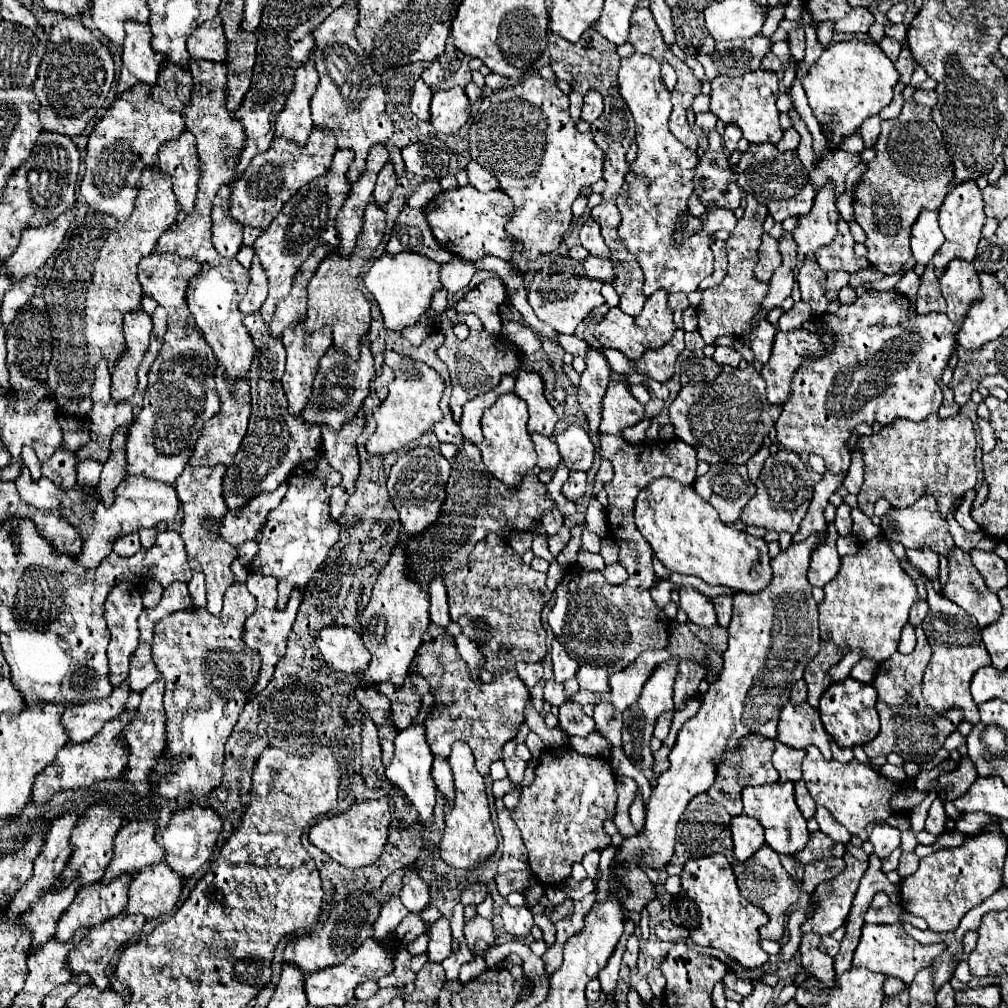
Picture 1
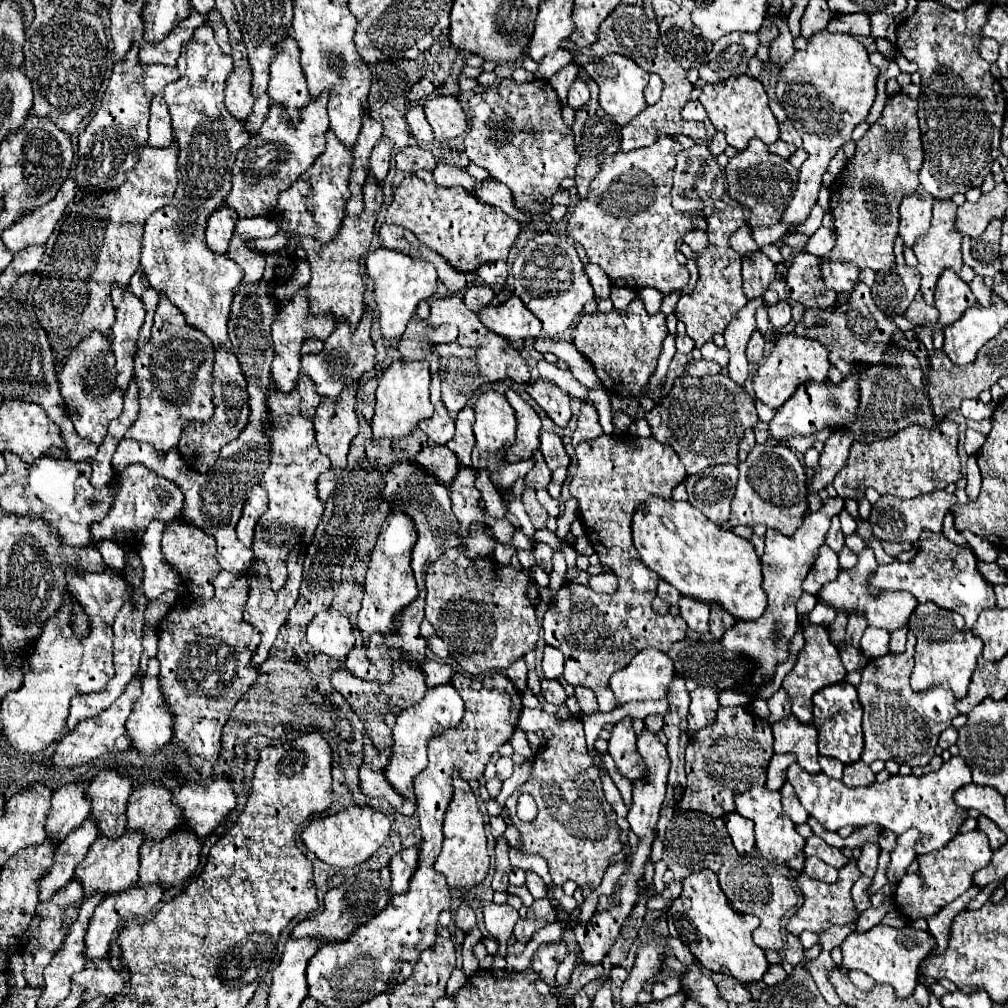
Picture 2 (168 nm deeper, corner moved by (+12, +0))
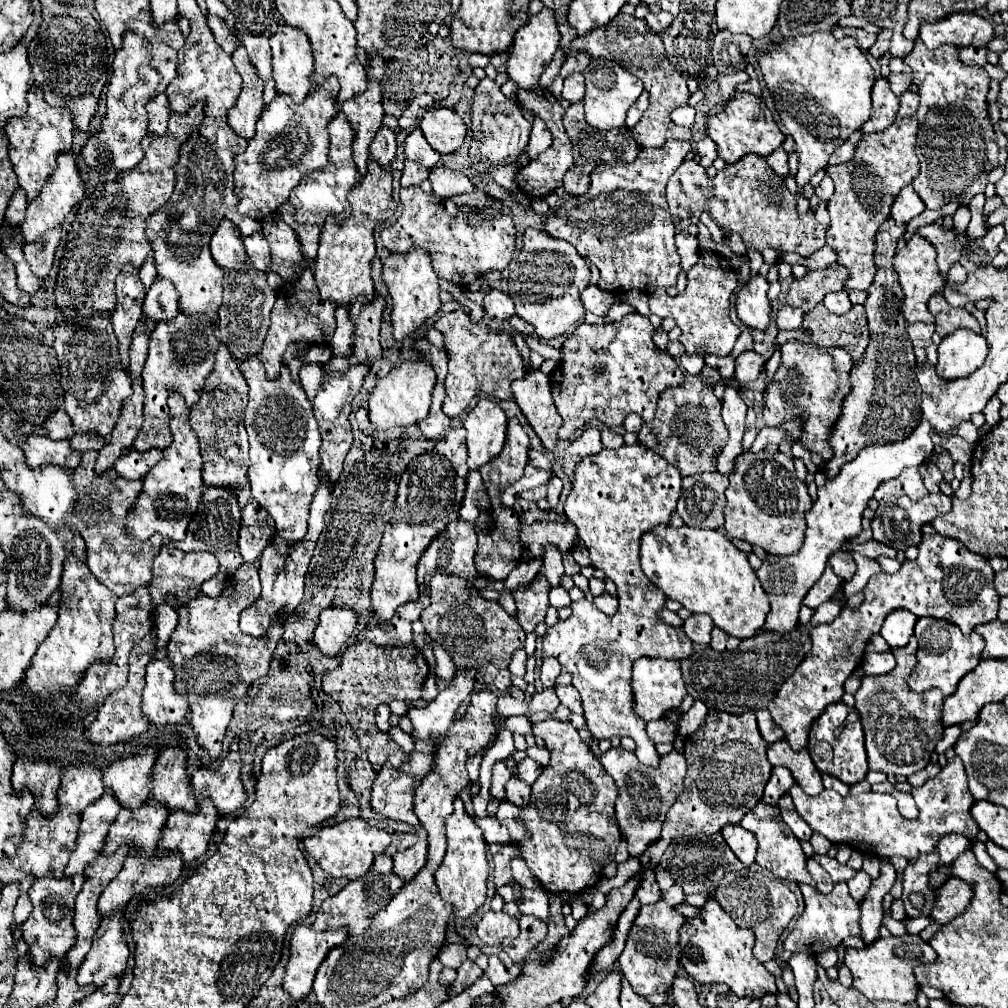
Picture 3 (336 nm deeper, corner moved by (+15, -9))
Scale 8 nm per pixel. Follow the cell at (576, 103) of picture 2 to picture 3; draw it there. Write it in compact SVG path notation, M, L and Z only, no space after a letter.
M574 72L564 78L562 98L566 98L570 104L582 102L582 98L584 98L584 74L582 72Z

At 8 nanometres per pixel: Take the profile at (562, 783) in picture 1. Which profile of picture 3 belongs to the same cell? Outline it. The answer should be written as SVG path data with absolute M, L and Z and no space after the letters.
M545 720L534 724L532 733L541 737L550 750L550 766L532 784L532 798L526 808L502 802L496 818L508 828L510 838L520 842L520 854L544 890L578 894L596 886L602 878L602 866L614 860L620 844L612 808L618 794L616 784L570 722Z

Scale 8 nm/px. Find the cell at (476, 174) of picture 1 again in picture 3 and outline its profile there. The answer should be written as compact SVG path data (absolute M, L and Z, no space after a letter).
M524 230L524 246L516 262L510 262L508 270L508 296L514 300L516 316L524 322L530 322L536 328L536 334L544 340L568 335L584 321L584 306L580 302L580 292L588 286L590 268L584 258L570 258L568 266L534 266L534 252L576 252L568 242L548 236L542 230Z

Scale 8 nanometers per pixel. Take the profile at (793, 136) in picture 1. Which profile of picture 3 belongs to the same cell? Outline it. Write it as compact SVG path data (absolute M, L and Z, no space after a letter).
M778 148L776 152L772 152L768 158L768 166L780 176L784 178L788 174L788 154L784 152L784 148Z

